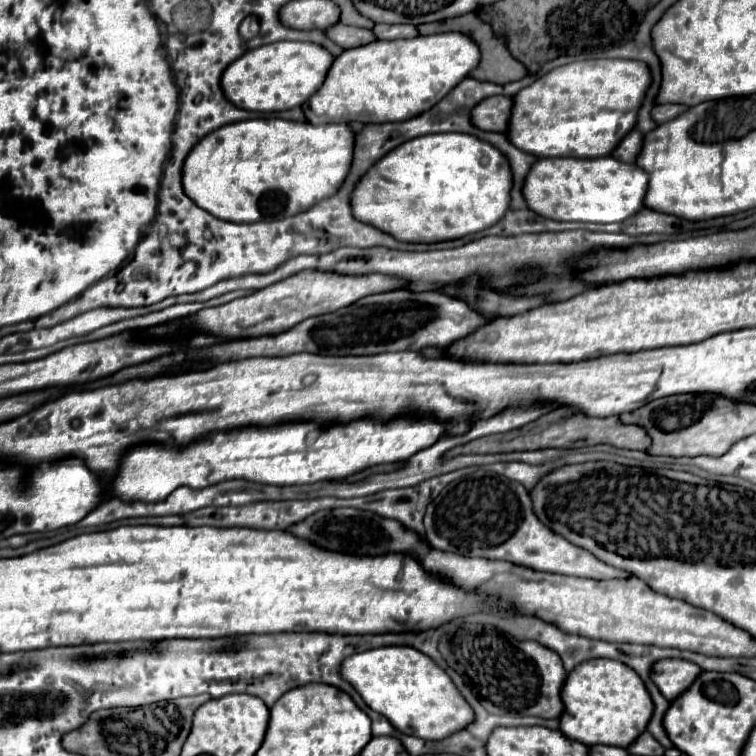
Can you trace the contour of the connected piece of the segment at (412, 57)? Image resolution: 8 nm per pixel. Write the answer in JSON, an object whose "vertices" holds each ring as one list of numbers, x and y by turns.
{"vertices":[[442,32,410,40,376,40,334,58,326,82,304,106,312,124,378,124,414,118,440,102,480,62,480,50,466,34]]}

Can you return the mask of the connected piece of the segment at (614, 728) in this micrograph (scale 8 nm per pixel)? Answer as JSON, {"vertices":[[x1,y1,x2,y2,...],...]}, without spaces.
{"vertices":[[594,658,570,672,562,688,562,700,564,714,560,716,560,730,586,746,606,744,628,748,646,730,654,712,654,702,642,678,630,666,604,658]]}

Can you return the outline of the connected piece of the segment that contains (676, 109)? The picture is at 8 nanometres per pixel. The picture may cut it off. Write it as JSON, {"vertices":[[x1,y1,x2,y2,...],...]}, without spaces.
{"vertices":[[662,104,662,106,654,106,652,118,656,124,662,124,662,122,668,122,670,118,676,118,684,110,686,110,686,106,682,106,682,104]]}

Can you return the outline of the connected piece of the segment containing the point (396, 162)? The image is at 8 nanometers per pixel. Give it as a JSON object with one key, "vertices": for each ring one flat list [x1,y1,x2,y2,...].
{"vertices":[[426,134,390,150,354,186,352,214,400,242,432,244,462,238,492,226,510,204,508,160,470,134]]}

